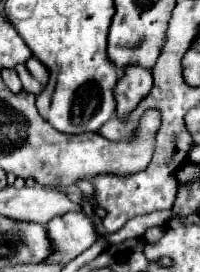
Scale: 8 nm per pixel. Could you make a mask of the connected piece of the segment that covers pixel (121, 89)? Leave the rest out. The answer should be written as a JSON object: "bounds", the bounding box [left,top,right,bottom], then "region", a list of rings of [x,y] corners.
{"bounds":[114,66,150,116],"region":[[[126,66],[126,70],[122,70],[122,76],[114,86],[118,116],[126,116],[132,108],[136,108],[136,104],[150,92],[150,88],[150,70],[142,70],[140,66]]]}

